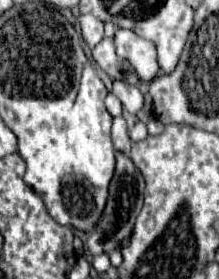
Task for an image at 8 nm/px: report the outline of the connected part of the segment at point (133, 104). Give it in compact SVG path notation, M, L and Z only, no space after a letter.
M123 81L113 83L113 95L123 103L129 113L137 113L143 107L143 93L137 87L131 87Z

